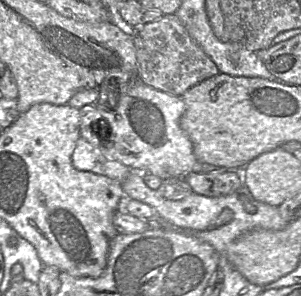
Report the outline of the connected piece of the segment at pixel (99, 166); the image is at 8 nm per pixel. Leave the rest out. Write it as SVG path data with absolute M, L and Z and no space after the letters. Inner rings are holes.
M80 137L72 153L72 164L82 171L107 176L122 183L131 169L119 161L108 158L102 150Z

